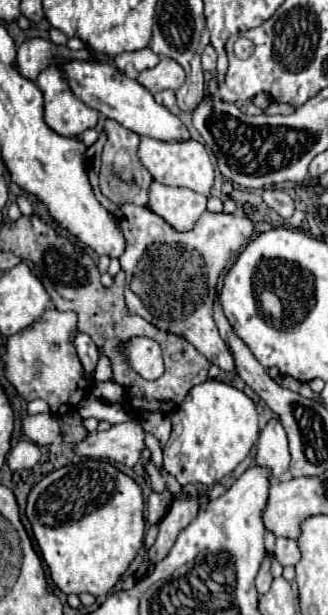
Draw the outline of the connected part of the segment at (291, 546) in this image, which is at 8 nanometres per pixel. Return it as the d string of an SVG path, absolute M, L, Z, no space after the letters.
M277 537L277 545L275 545L275 559L287 567L287 565L295 565L301 559L301 551L295 539L285 539L285 537Z

